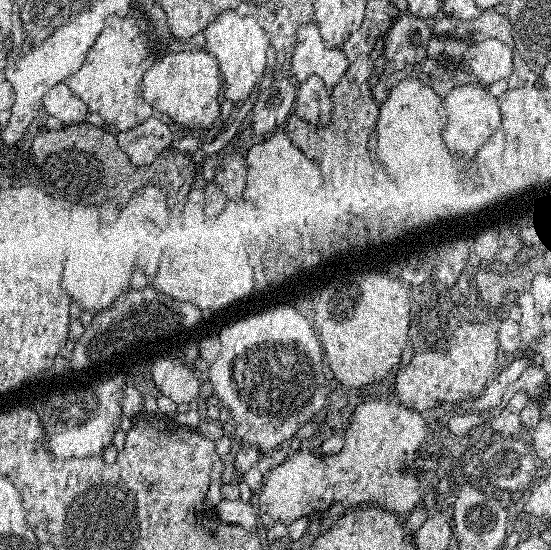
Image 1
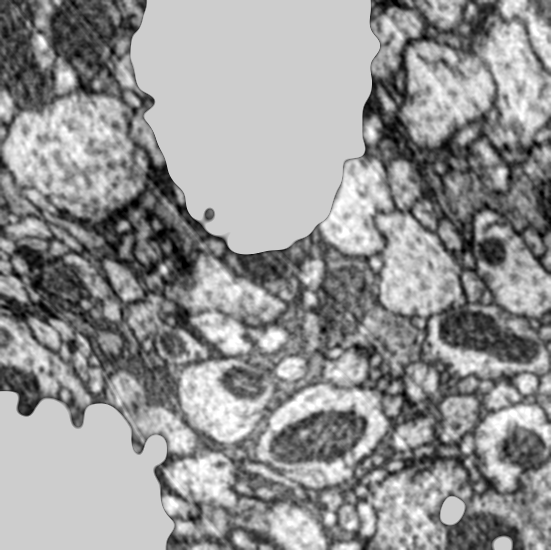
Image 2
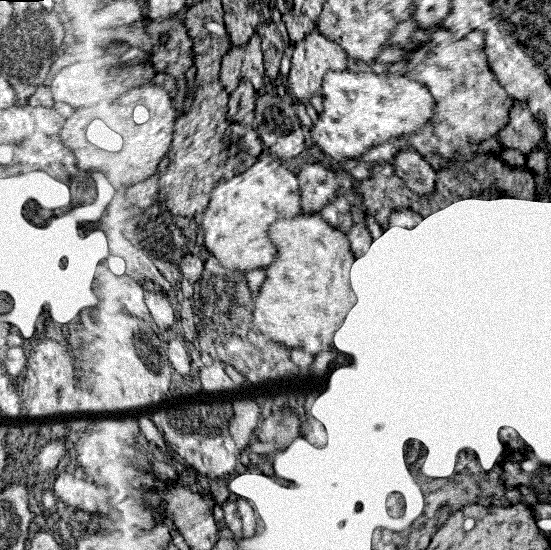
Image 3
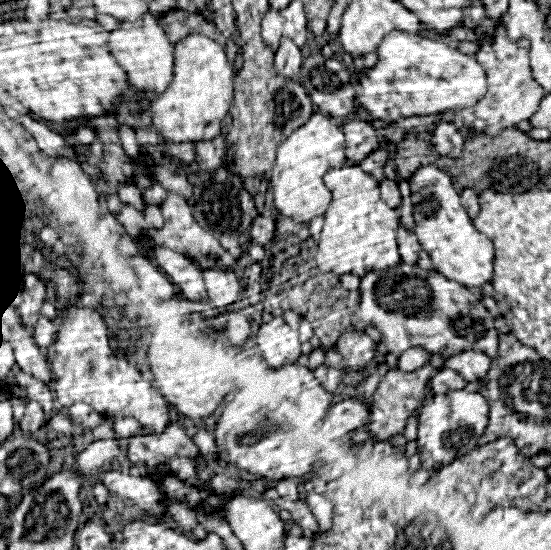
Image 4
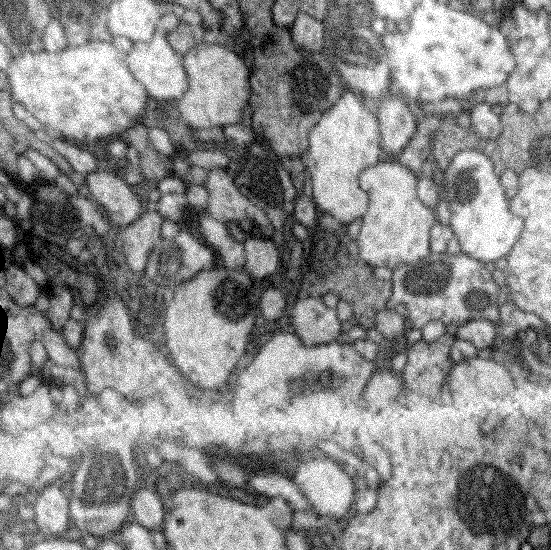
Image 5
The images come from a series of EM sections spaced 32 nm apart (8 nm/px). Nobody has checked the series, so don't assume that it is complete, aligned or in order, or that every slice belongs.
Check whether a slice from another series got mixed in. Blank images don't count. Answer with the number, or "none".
none

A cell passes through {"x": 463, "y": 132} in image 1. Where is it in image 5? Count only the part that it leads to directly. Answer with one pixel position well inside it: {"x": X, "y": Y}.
{"x": 157, "y": 65}

